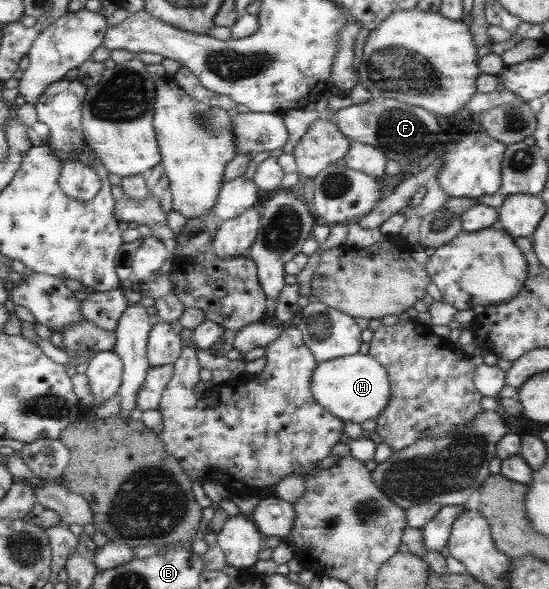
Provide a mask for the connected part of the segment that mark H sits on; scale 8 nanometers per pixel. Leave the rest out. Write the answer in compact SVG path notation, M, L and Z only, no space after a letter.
M357 352L329 361L318 362L313 371L313 400L328 409L339 419L360 424L365 419L373 419L389 401L389 380L380 363L365 352Z

